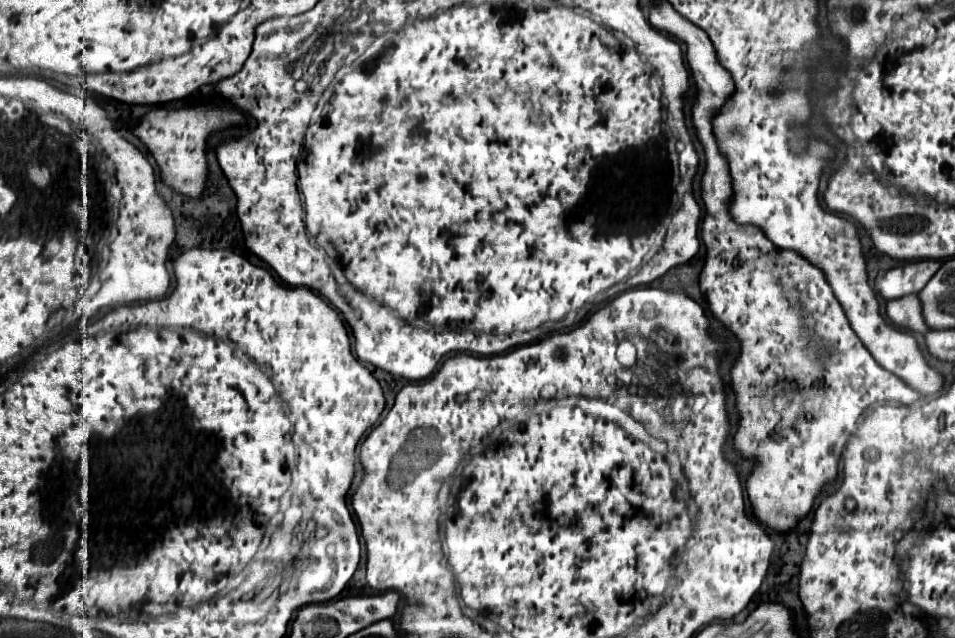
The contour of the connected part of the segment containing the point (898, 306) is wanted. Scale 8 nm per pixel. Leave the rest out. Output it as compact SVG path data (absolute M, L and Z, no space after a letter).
M916 294L890 300L886 306L886 314L898 326L904 326L904 328L910 328L910 330L922 332L922 334L930 332L930 326L926 324L926 320L922 316L922 300L918 300Z

